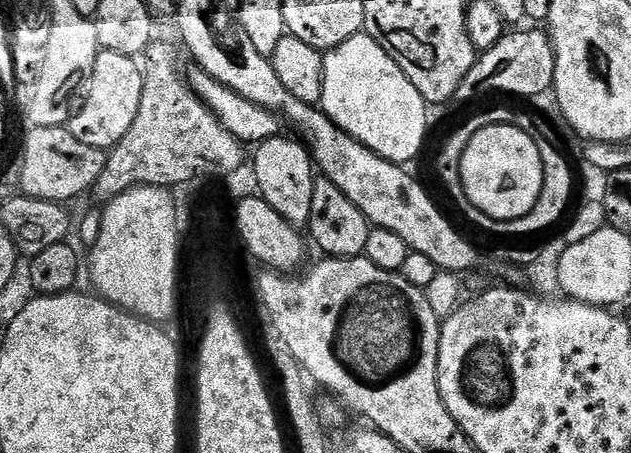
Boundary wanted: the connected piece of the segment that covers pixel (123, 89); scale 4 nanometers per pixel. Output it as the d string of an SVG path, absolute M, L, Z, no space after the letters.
M101 50L94 61L92 78L86 84L88 96L84 104L79 104L78 110L69 118L66 126L68 132L82 145L97 147L102 152L107 152L115 147L134 125L134 117L138 117L138 105L142 105L142 85L144 84L144 71L135 58L131 55L114 53Z

